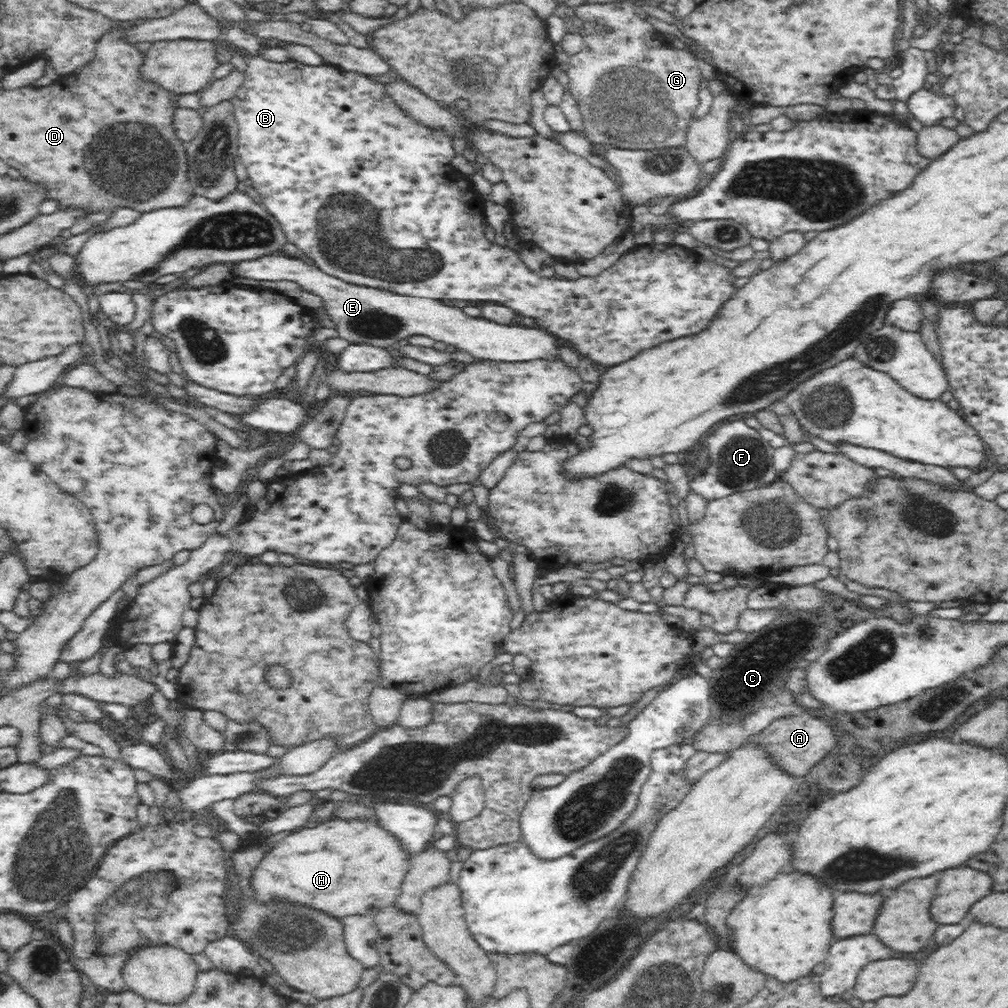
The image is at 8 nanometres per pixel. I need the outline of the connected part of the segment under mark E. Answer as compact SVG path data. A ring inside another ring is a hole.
M287 254L266 255L265 257L251 261L240 261L233 264L232 274L248 278L252 281L267 280L291 280L297 282L314 294L317 294L324 301L324 307L332 322L335 324L337 336L344 338L354 344L371 344L391 348L392 344L401 343L408 336L422 335L432 338L435 342L446 342L456 346L458 351L470 352L474 358L498 361L498 362L530 362L530 361L555 361L560 359L558 345L560 340L548 331L534 327L523 327L522 325L502 325L487 320L486 318L470 318L462 311L461 304L447 303L432 300L429 298L407 297L401 294L394 294L390 291L375 289L367 286L353 285L344 280L330 276L322 272L315 264L308 265L294 256Z

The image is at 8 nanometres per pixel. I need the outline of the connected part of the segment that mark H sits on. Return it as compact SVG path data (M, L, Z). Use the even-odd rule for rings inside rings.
M330 820L330 822L324 822L316 828L302 827L294 831L293 834L284 836L282 840L278 840L274 845L274 848L262 856L260 864L252 870L252 880L250 880L250 886L256 894L256 900L258 902L270 902L270 900L280 900L280 902L292 902L292 904L302 904L302 906L308 906L308 908L314 908L314 910L320 910L332 918L344 918L344 916L350 915L372 915L372 917L381 909L392 906L395 900L401 894L401 886L406 872L408 872L408 860L411 856L402 849L402 845L398 842L398 839L394 838L394 835L386 834L376 822L370 822L370 820Z

